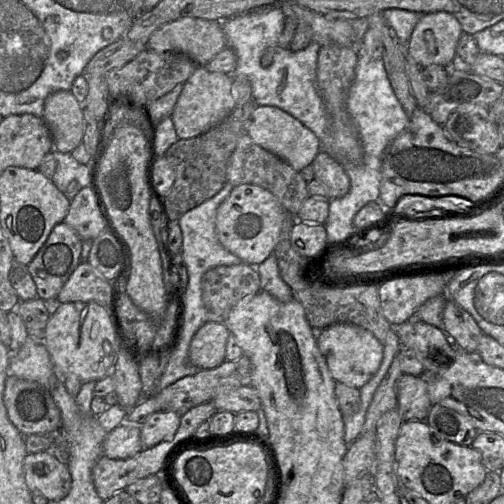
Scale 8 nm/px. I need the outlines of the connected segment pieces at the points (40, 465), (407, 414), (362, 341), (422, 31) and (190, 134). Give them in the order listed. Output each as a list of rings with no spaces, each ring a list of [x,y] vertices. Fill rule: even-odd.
[[[50,452],[27,454],[23,469],[26,484],[32,493],[40,492],[49,501],[58,501],[70,492],[72,479],[68,464]]]
[[[403,373],[396,382],[396,393],[403,421],[426,419],[432,403],[422,377]]]
[[[336,323],[321,332],[317,345],[336,382],[360,389],[378,371],[384,356],[382,344],[370,331],[350,323]]]
[[[427,13],[416,24],[406,49],[421,67],[450,67],[462,34],[461,24],[452,14]]]
[[[197,65],[184,83],[171,115],[178,139],[193,138],[208,131],[224,121],[236,106],[232,76]]]

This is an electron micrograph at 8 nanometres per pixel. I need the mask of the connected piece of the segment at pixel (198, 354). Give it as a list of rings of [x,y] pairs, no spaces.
[[[206,322],[194,334],[189,358],[200,370],[211,370],[226,361],[226,344],[230,331],[224,323]]]

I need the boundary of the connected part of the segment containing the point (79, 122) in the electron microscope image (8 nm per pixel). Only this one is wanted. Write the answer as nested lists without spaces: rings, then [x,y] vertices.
[[[59,90],[46,97],[42,118],[56,150],[70,153],[82,142],[84,109],[70,90]]]

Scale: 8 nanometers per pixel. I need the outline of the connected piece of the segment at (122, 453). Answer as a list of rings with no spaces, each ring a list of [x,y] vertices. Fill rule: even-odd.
[[[121,424],[108,432],[102,452],[108,458],[126,459],[135,456],[142,449],[140,428]]]

